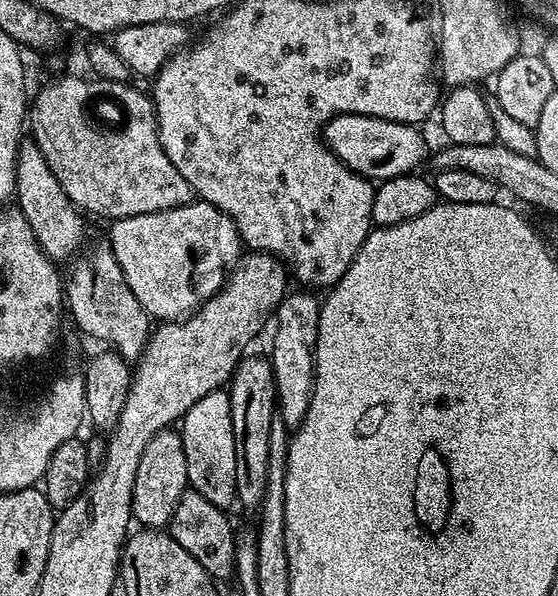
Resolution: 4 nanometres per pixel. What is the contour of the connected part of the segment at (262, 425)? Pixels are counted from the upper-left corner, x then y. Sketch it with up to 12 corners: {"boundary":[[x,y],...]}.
{"boundary":[[269,357],[228,383],[237,501],[262,502],[278,393]]}

